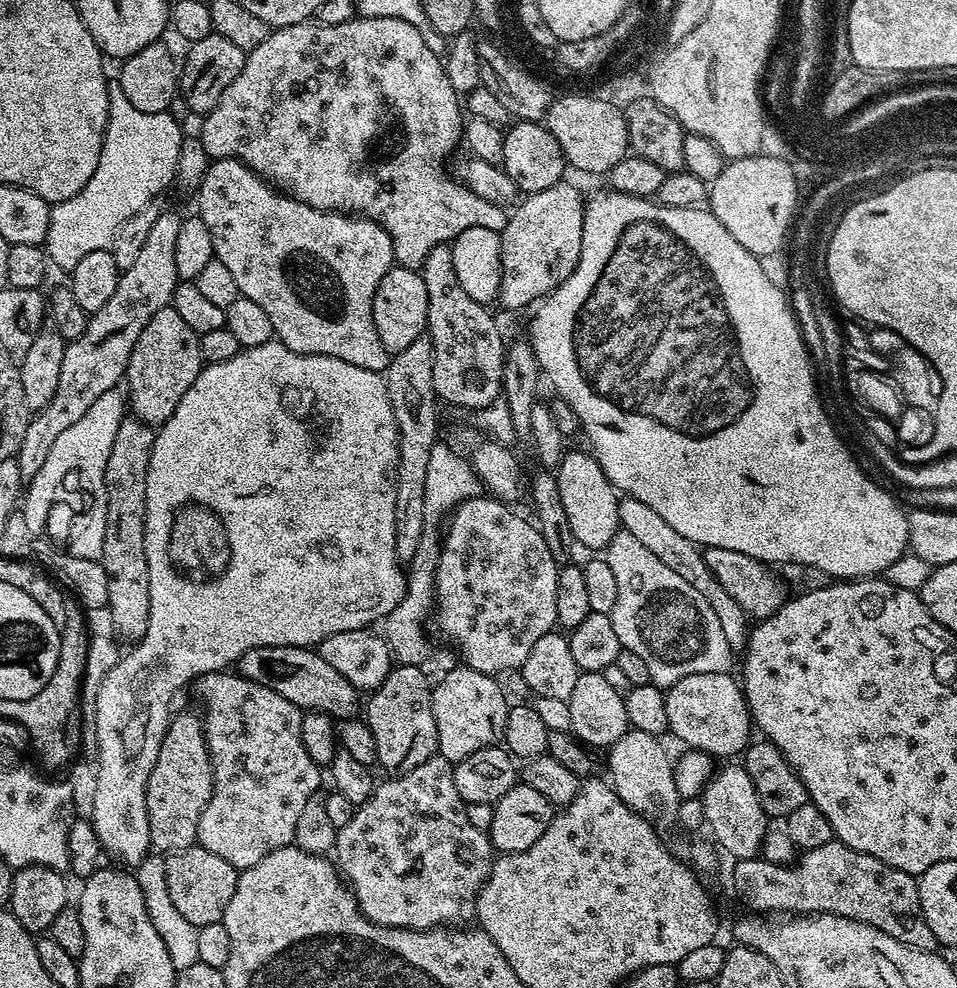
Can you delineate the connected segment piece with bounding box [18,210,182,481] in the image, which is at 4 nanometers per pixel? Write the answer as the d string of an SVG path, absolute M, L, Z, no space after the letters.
M161 211L158 222L150 226L146 246L138 250L138 258L134 258L134 263L121 271L118 290L114 290L110 302L106 302L102 310L89 315L86 330L82 330L77 340L65 343L58 390L54 390L54 398L50 398L47 406L33 415L30 426L26 426L26 438L18 457L25 481L34 478L45 465L46 458L62 431L78 422L102 394L115 389L125 379L134 342L138 342L138 334L142 334L146 322L150 322L150 318L154 318L158 310L171 305L178 283L174 266L174 245L181 219L181 213Z

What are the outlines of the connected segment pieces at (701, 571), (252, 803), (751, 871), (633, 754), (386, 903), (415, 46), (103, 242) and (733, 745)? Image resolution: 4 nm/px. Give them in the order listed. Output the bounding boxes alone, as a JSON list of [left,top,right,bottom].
[[618,496,750,653],[195,670,322,870],[732,838,938,952],[607,728,682,830],[334,754,494,930],[198,15,509,269],[43,79,186,270],[664,671,754,757]]

